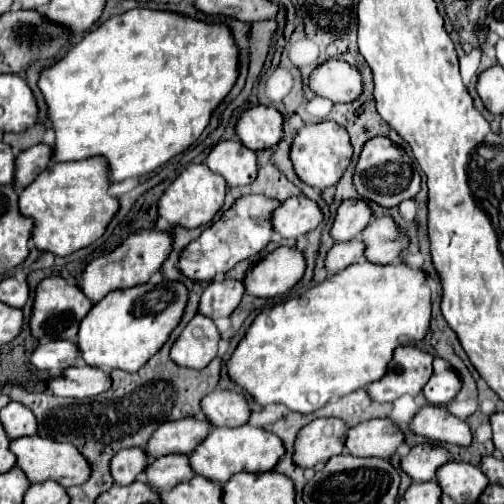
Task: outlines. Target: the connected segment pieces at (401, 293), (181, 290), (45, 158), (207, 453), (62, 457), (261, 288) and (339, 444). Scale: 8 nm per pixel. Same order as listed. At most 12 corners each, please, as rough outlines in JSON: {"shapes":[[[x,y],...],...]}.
{"shapes":[[[356,262],[262,310],[228,374],[302,414],[426,338],[428,274]],[[176,280],[114,290],[78,330],[82,360],[136,372],[188,304]],[[36,144],[16,158],[18,186],[30,184],[50,164],[52,146]],[[250,424],[214,428],[190,454],[196,474],[226,484],[268,472],[284,442]],[[22,436],[10,450],[32,484],[84,484],[92,464],[70,442]],[[278,248],[246,274],[246,292],[274,298],[306,272],[298,248]],[[312,420],[298,432],[294,462],[314,468],[346,452],[346,424]]]}

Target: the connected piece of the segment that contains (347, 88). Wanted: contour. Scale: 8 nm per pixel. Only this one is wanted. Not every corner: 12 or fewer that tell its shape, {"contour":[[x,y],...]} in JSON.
{"contour":[[344,60],[312,72],[310,88],[332,102],[356,102],[362,72]]}

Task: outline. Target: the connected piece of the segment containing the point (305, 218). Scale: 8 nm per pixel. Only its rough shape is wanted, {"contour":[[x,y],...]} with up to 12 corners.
{"contour":[[304,194],[288,198],[272,214],[282,238],[314,230],[324,214]]}

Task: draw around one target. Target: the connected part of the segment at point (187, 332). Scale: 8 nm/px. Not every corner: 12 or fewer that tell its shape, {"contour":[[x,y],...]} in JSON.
{"contour":[[196,314],[174,342],[170,358],[204,368],[216,358],[216,324]]}

